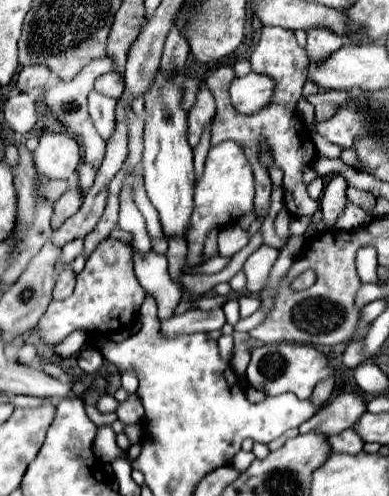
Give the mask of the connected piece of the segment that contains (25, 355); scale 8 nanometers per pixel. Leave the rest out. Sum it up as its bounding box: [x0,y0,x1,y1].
[17,344,37,364]

